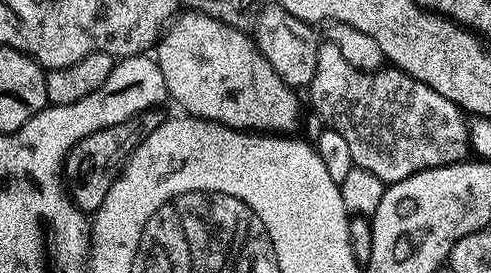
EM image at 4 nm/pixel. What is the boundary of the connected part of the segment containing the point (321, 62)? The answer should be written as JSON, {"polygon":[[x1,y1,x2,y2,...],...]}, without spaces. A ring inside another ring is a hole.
{"polygon":[[324,43,318,51,318,67,314,67,310,92,317,115,344,140,352,156,351,164,357,169,365,169,382,182,401,181,427,169,469,160,470,125,464,110,446,99,446,95,440,95,426,83,415,81,398,68,381,67,375,71,359,69,346,61,338,47]]}

